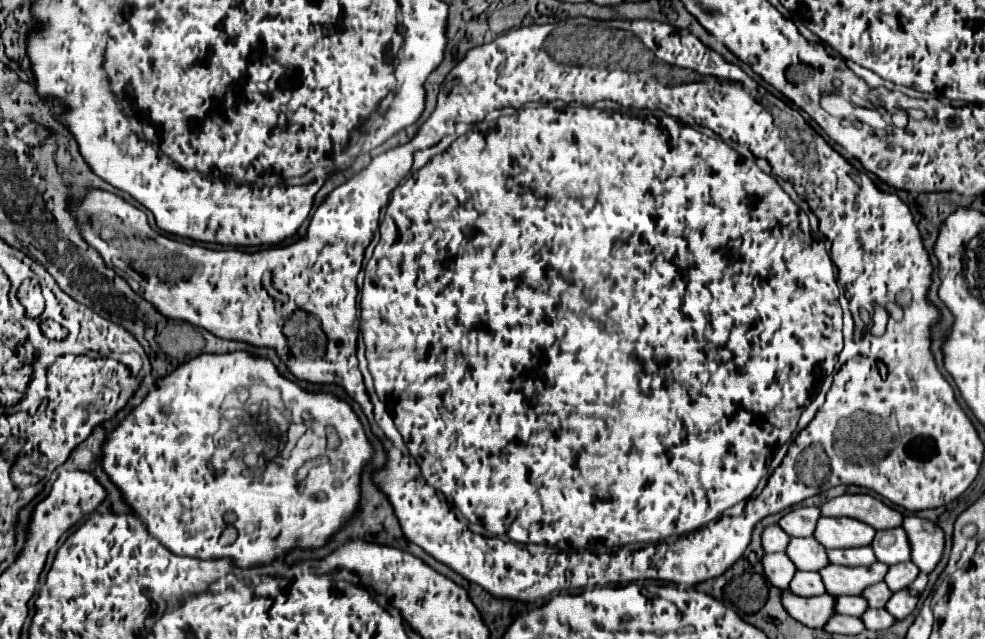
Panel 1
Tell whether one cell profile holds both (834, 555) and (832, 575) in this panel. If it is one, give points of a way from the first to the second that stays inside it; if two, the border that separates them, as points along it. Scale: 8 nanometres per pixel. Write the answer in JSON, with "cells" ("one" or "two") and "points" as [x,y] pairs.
{"cells":"two","points":[[830,563],[850,567],[869,567],[878,561]]}

